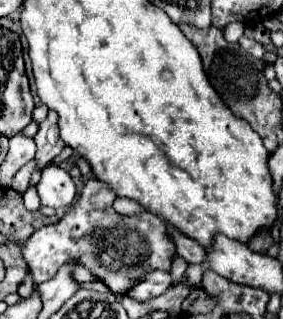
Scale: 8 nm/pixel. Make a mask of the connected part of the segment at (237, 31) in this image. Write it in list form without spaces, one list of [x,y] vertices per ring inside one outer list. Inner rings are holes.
[[[231,23],[231,25],[227,25],[227,27],[223,29],[223,33],[225,33],[225,39],[227,39],[229,43],[235,43],[235,41],[243,35],[243,23]]]

